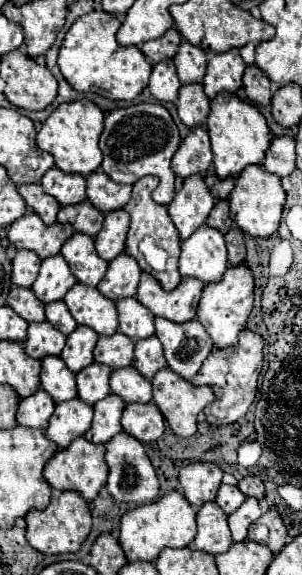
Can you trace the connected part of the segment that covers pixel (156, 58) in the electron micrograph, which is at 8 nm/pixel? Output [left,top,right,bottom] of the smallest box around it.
[141,27,181,65]

